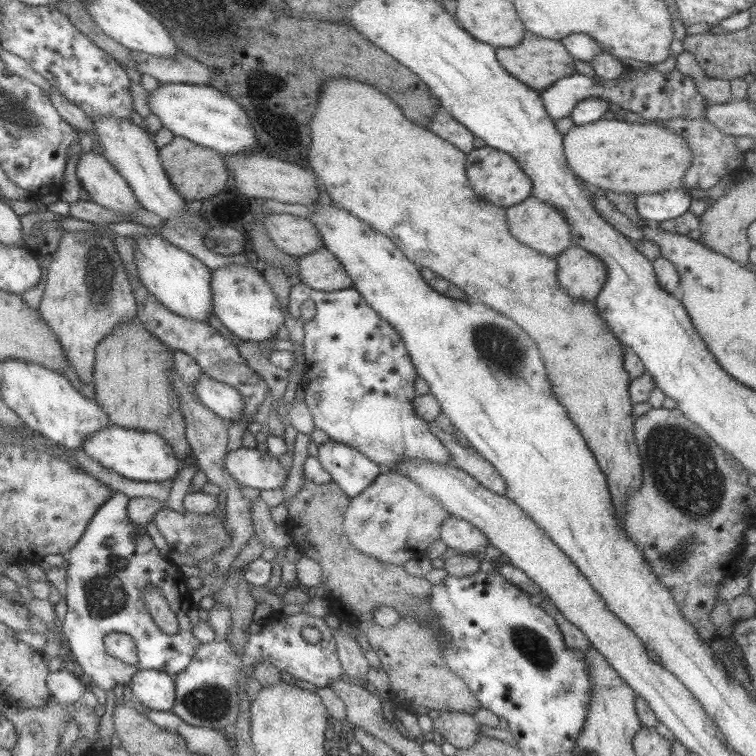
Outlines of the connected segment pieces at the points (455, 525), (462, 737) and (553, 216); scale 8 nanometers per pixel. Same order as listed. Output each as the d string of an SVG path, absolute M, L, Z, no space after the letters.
M451 515L441 521L439 539L459 553L482 556L488 540L466 520Z
M442 711L433 719L432 729L441 735L445 742L457 749L467 748L480 735L474 715L462 712Z
M529 196L504 211L506 227L512 237L531 250L536 250L545 256L556 257L562 250L570 246L570 230L560 210Z

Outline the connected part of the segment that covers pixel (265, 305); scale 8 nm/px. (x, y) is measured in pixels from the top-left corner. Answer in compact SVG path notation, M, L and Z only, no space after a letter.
M229 263L228 265L213 269L210 278L210 291L213 315L217 316L229 333L240 340L259 343L263 340L273 339L277 329L284 325L285 315L283 315L282 306L277 300L275 293L271 290L262 272L247 263Z

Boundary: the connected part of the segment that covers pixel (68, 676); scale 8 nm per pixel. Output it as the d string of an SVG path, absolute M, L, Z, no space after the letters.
M63 666L54 672L49 671L45 684L52 698L62 705L81 701L82 692L87 689L85 681L75 677L69 666Z

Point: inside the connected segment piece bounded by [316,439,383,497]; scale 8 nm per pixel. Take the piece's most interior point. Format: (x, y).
(351, 471)

